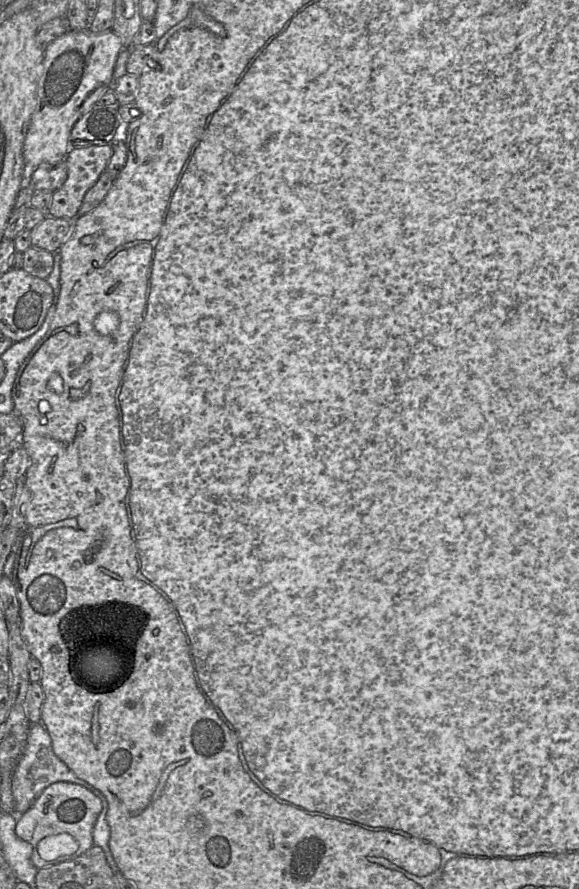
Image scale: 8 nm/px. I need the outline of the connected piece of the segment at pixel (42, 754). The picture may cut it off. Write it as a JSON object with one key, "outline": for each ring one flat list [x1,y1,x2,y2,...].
{"outline":[[42,723,30,725,24,753,16,767,12,780,12,793,16,815,26,812,39,797,42,791,56,782,70,782,81,785,94,793,101,801,106,800,101,791,88,782,77,777,54,753,52,741]]}

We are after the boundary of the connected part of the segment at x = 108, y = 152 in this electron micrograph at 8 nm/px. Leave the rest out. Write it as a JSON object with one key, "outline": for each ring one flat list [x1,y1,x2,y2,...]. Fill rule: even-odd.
{"outline":[[112,144,70,148,65,158,67,177,62,186,53,192,51,205,48,209,48,215,55,218,74,220,78,216,78,211,85,194,105,171,112,154]]}

